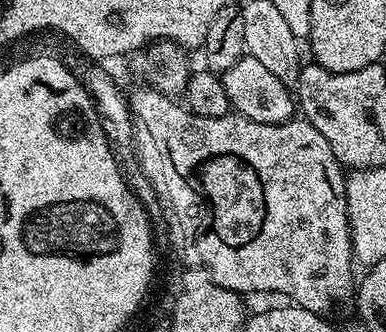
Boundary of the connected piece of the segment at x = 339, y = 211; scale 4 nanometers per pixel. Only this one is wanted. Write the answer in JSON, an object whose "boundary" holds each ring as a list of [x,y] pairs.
{"boundary":[[[147,85],[137,86],[137,91],[133,95],[127,96],[128,105],[132,114],[142,115],[142,119],[146,121],[148,129],[152,131],[154,139],[158,143],[162,143],[168,153],[172,155],[174,163],[176,163],[176,171],[186,171],[190,165],[198,163],[200,155],[202,157],[210,157],[210,155],[220,155],[216,161],[218,165],[218,173],[220,177],[224,177],[218,183],[226,183],[226,193],[242,193],[242,217],[240,213],[236,215],[236,227],[240,223],[240,241],[236,239],[234,249],[230,245],[216,245],[214,251],[210,251],[210,270],[207,271],[208,276],[215,283],[222,285],[222,289],[230,289],[237,293],[245,293],[244,291],[281,291],[284,295],[292,295],[291,302],[298,307],[310,309],[315,315],[327,316],[328,310],[335,303],[344,303],[353,298],[354,295],[354,279],[352,283],[352,263],[354,264],[354,256],[352,254],[352,227],[348,223],[348,202],[346,201],[346,193],[344,192],[344,181],[346,178],[345,168],[334,157],[334,153],[330,149],[330,141],[326,141],[326,137],[322,137],[322,133],[318,133],[318,129],[314,129],[314,125],[310,125],[307,119],[303,117],[293,117],[286,123],[259,123],[258,121],[250,121],[244,115],[230,113],[226,117],[202,117],[195,115],[188,110],[187,106],[181,105],[173,96],[164,95],[160,91]]]}

